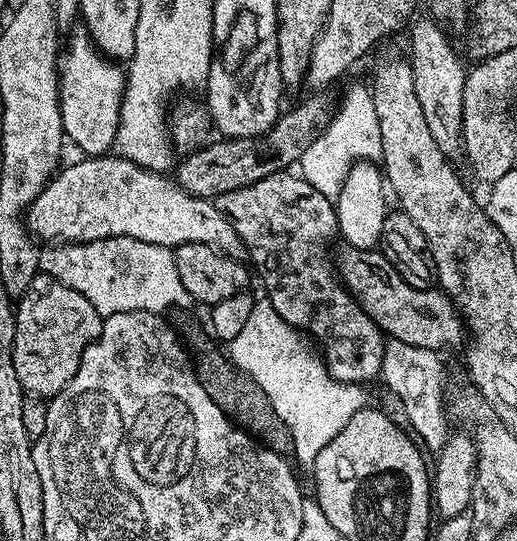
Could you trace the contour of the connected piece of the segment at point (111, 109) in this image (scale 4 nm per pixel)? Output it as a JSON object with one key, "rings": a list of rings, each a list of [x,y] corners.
{"rings":[[[81,34],[70,44],[66,65],[60,68],[62,131],[87,157],[109,153],[115,147],[124,72],[115,63],[105,62],[92,47],[89,35]]]}

